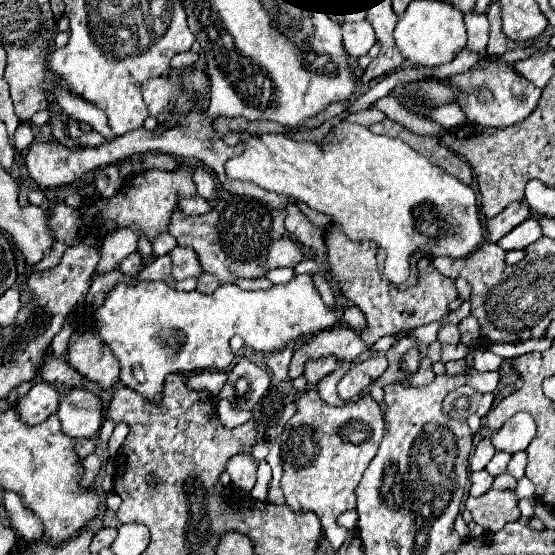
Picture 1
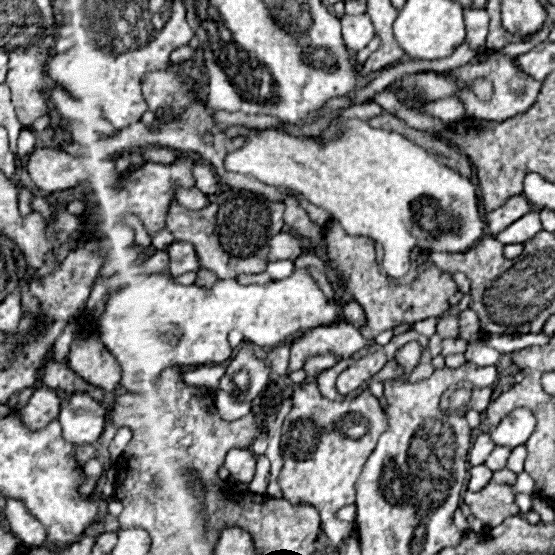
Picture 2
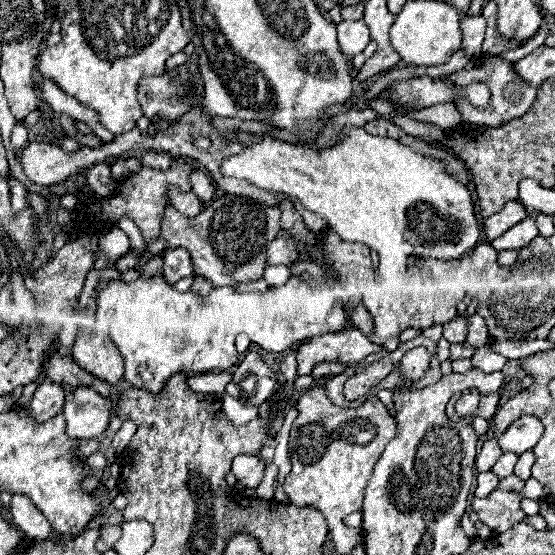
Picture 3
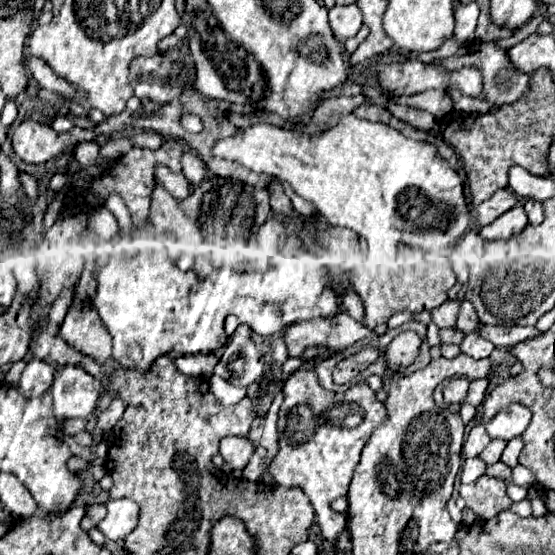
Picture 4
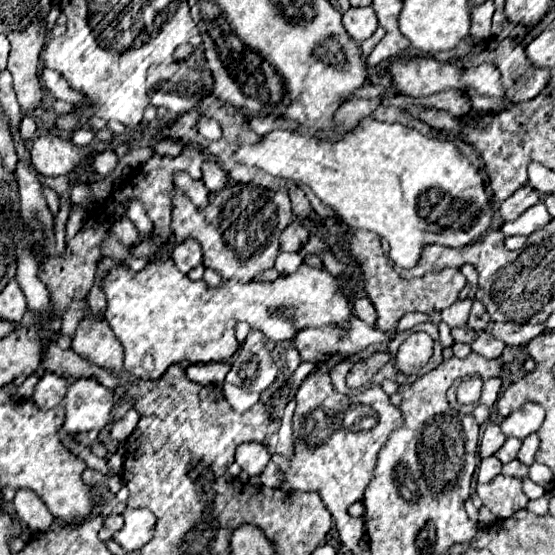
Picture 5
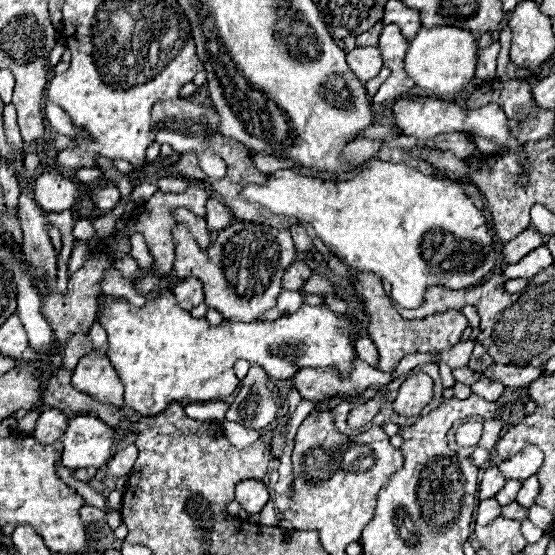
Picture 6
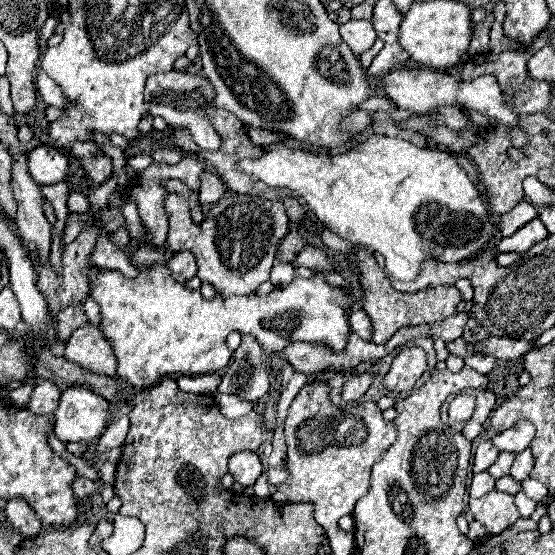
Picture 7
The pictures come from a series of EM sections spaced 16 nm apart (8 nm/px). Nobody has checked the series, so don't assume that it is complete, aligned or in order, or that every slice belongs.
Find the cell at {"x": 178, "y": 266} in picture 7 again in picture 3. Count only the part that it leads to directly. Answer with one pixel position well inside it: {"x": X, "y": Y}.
{"x": 178, "y": 264}

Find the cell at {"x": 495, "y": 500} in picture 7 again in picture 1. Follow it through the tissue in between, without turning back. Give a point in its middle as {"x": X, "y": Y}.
{"x": 491, "y": 512}

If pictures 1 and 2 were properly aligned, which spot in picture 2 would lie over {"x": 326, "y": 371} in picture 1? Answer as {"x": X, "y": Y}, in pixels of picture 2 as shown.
{"x": 325, "y": 365}

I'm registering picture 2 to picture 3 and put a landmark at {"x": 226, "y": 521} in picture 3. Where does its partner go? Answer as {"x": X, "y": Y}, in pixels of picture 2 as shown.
{"x": 218, "y": 515}

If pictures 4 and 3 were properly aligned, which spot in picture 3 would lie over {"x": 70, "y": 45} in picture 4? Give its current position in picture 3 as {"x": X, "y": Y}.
{"x": 78, "y": 65}

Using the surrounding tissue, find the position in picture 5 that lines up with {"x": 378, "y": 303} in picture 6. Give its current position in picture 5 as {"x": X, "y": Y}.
{"x": 376, "y": 263}

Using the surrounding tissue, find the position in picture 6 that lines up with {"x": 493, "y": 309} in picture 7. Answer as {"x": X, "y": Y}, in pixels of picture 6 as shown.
{"x": 500, "y": 336}

